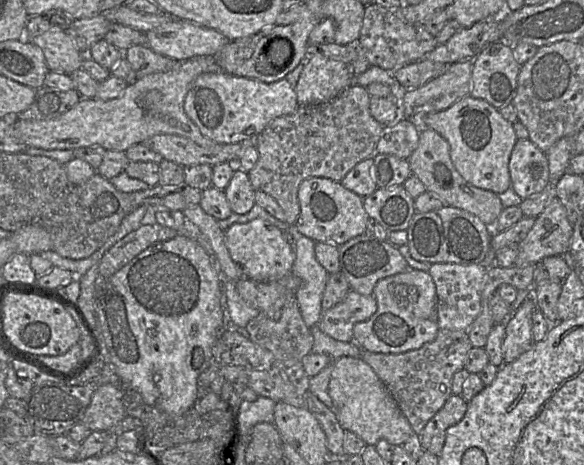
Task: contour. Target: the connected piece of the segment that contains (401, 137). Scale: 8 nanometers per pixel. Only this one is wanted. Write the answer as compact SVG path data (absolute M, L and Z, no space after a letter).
M400 118L383 128L375 152L409 159L417 148L421 128L415 120Z

